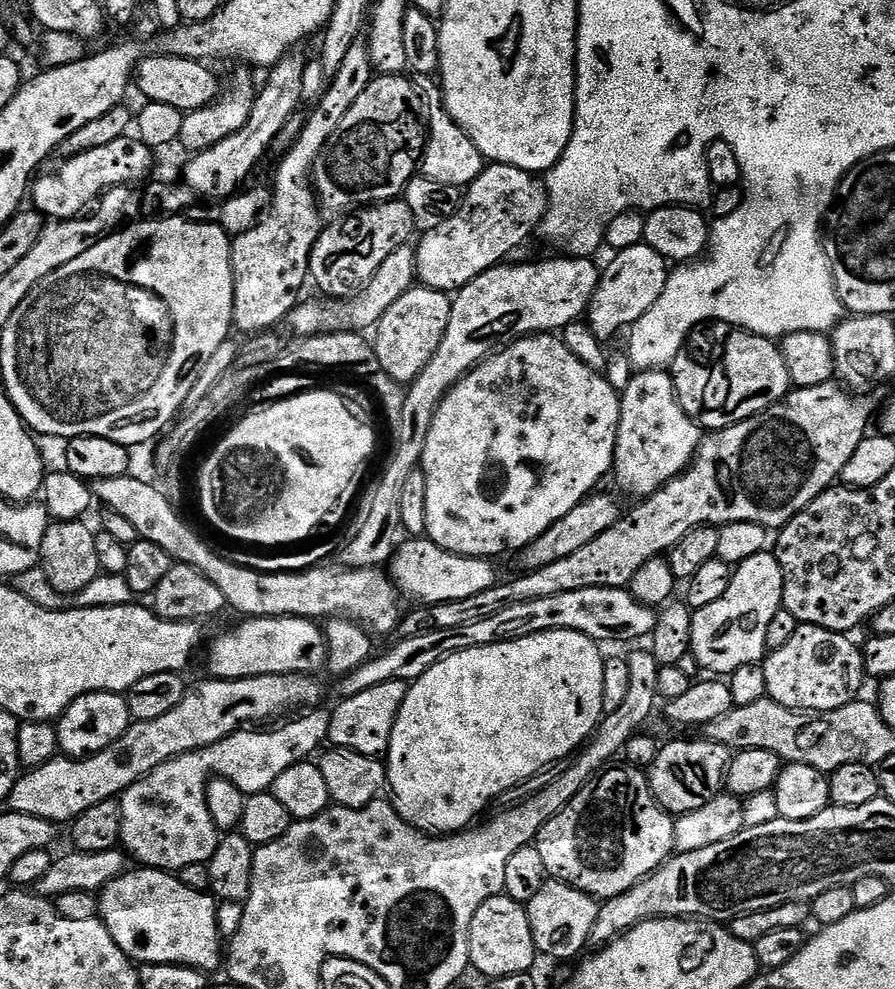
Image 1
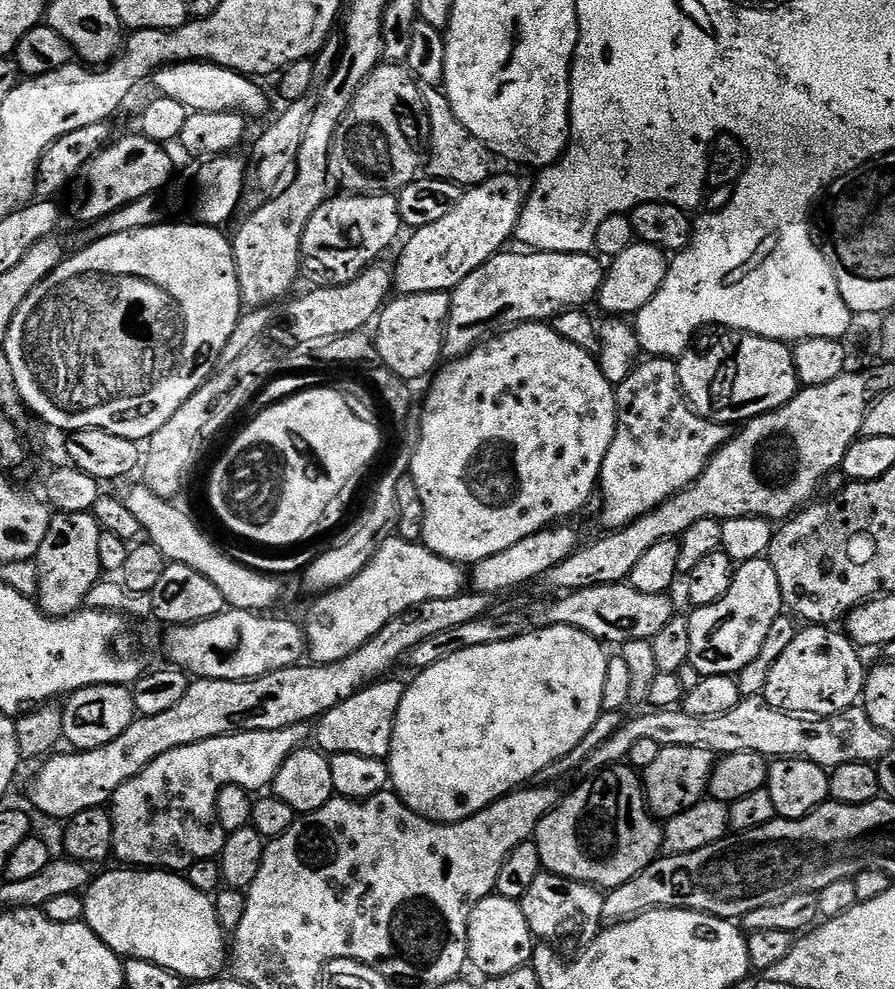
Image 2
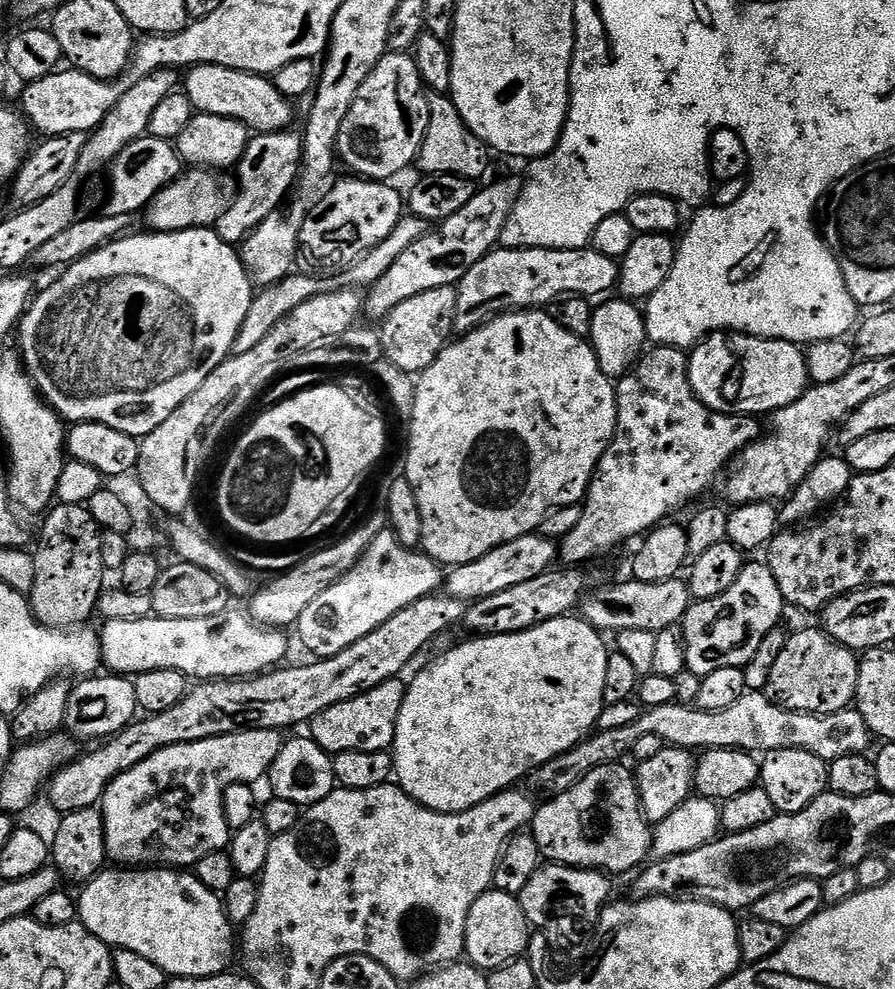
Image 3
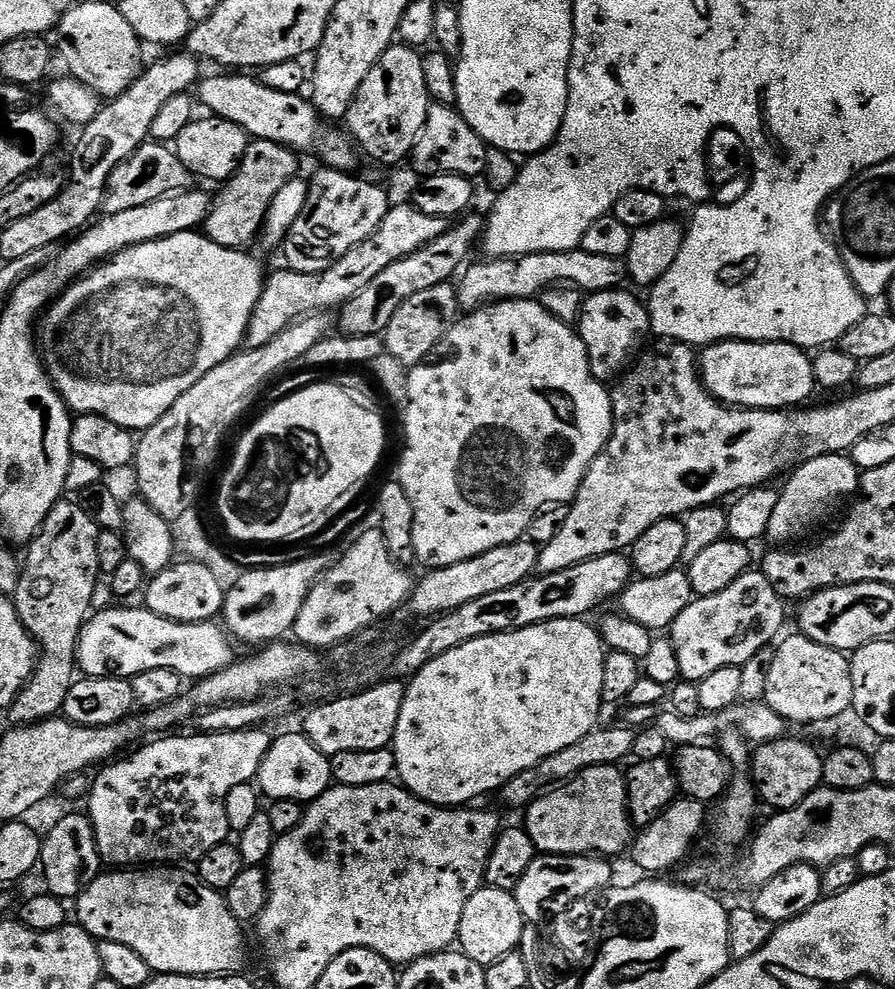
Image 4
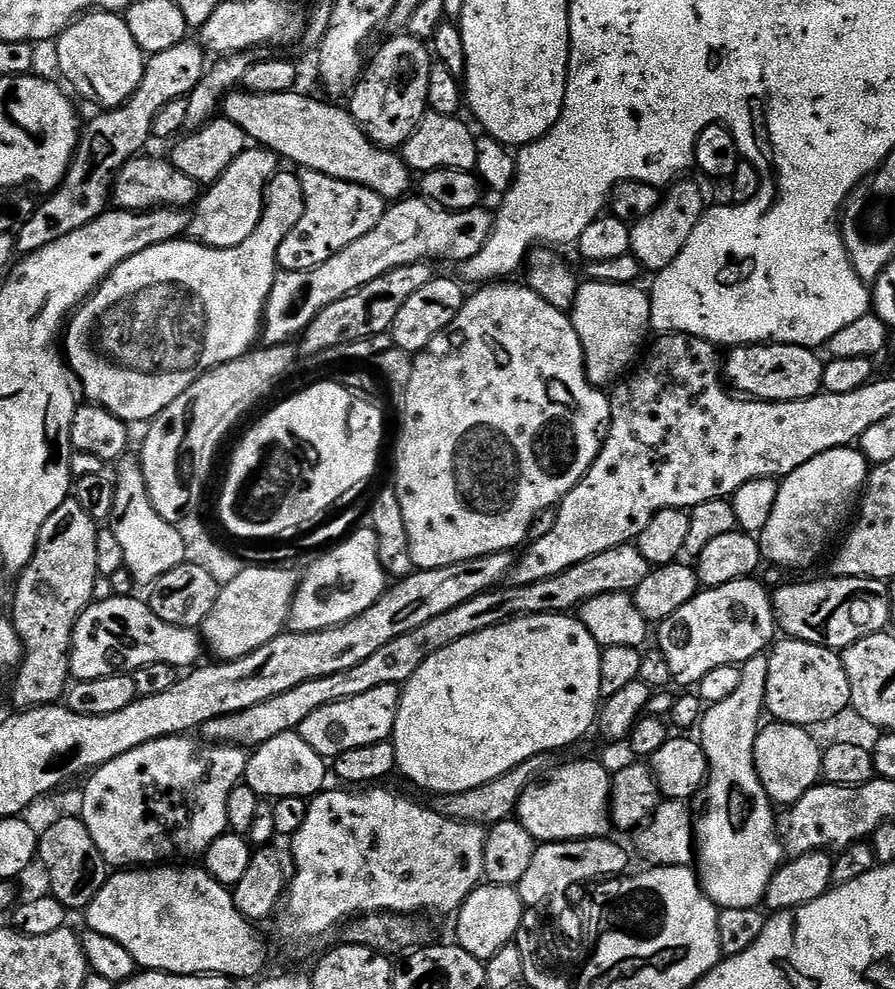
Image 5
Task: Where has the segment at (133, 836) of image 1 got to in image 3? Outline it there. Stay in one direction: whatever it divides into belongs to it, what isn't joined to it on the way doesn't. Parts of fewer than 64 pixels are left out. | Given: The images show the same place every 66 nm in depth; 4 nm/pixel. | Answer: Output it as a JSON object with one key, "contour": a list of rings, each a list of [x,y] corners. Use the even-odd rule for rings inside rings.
{"contour":[[[273,730],[267,734],[235,732],[166,746],[126,770],[126,774],[114,778],[98,805],[106,826],[108,860],[116,866],[167,866],[173,870],[188,870],[206,858],[206,854],[225,851],[230,843],[230,829],[222,811],[224,791],[235,784],[255,785],[256,780],[263,781],[284,741],[279,731]]]}

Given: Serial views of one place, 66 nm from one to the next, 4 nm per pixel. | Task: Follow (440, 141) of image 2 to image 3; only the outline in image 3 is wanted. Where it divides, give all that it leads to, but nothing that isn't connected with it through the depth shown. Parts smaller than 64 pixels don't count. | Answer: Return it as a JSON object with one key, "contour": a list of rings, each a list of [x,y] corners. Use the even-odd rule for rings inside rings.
{"contour":[[[444,94],[428,96],[428,129],[420,147],[418,168],[424,176],[457,176],[463,180],[479,182],[488,172],[494,159],[487,144],[464,124],[451,99]]]}

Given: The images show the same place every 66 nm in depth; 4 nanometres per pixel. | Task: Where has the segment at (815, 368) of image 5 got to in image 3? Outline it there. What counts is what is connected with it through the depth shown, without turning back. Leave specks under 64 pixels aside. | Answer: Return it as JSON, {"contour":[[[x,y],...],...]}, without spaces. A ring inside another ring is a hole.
{"contour":[[[747,332],[711,333],[691,349],[688,381],[692,392],[712,412],[723,416],[763,417],[794,403],[810,387],[801,345],[750,336]]]}

